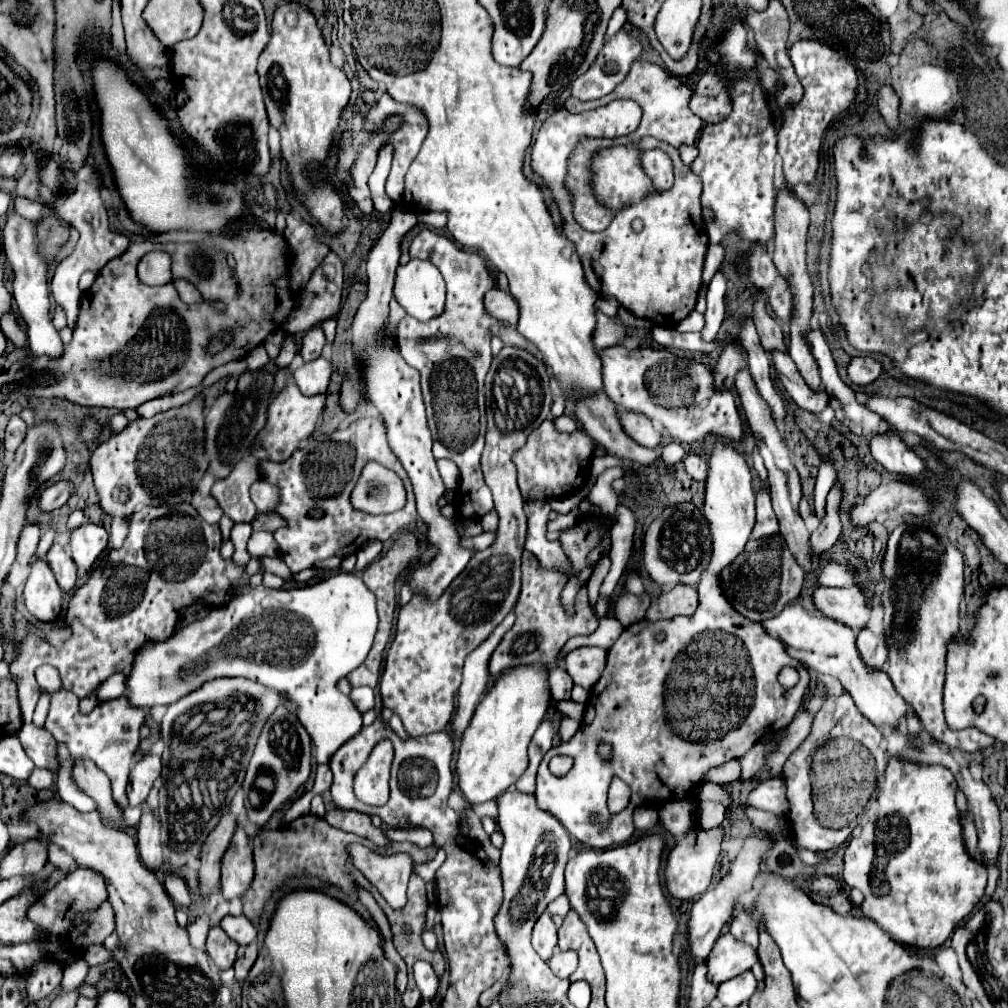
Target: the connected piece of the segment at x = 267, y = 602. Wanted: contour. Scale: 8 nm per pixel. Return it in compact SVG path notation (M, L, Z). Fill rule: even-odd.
M336 573L316 585L296 589L266 589L262 585L250 587L248 593L240 593L228 607L210 611L206 617L186 625L166 641L144 643L140 651L136 651L134 665L126 675L126 699L132 707L152 709L154 705L176 703L206 681L218 677L246 677L280 691L290 703L296 703L298 721L314 743L316 763L328 763L340 745L354 737L362 727L360 711L350 697L340 693L338 681L364 663L374 641L376 625L376 599L360 575Z

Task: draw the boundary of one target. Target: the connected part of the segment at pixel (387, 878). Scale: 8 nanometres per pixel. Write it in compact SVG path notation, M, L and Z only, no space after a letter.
M350 847L354 865L370 879L390 907L400 909L406 899L406 885L412 869L408 855L378 855L366 847Z

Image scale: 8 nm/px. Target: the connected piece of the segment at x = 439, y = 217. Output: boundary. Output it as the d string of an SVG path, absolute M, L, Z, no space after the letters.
M434 211L434 213L420 213L420 215L418 215L418 221L420 221L420 223L426 223L426 225L432 225L432 227L436 227L436 229L442 229L442 227L446 227L448 217L446 217L446 213L442 213L442 211Z

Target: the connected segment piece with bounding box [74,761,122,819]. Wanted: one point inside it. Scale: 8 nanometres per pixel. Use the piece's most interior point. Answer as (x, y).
(93, 781)

